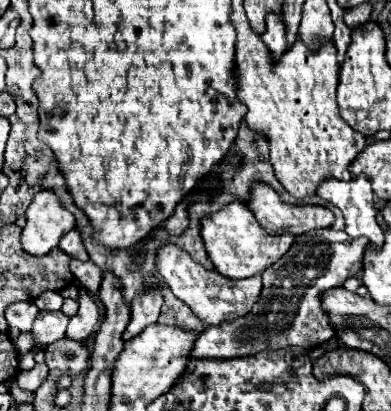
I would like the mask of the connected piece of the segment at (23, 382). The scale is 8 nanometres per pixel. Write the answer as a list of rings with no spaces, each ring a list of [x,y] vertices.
[[[36,364],[32,370],[28,372],[20,372],[16,382],[22,390],[36,390],[48,376],[48,366],[46,364]]]

